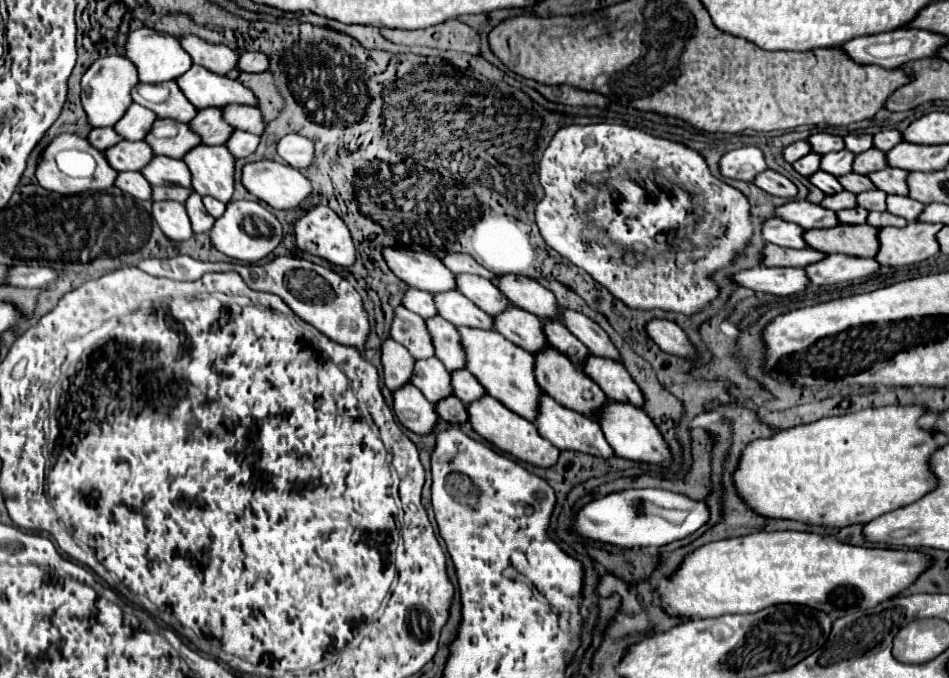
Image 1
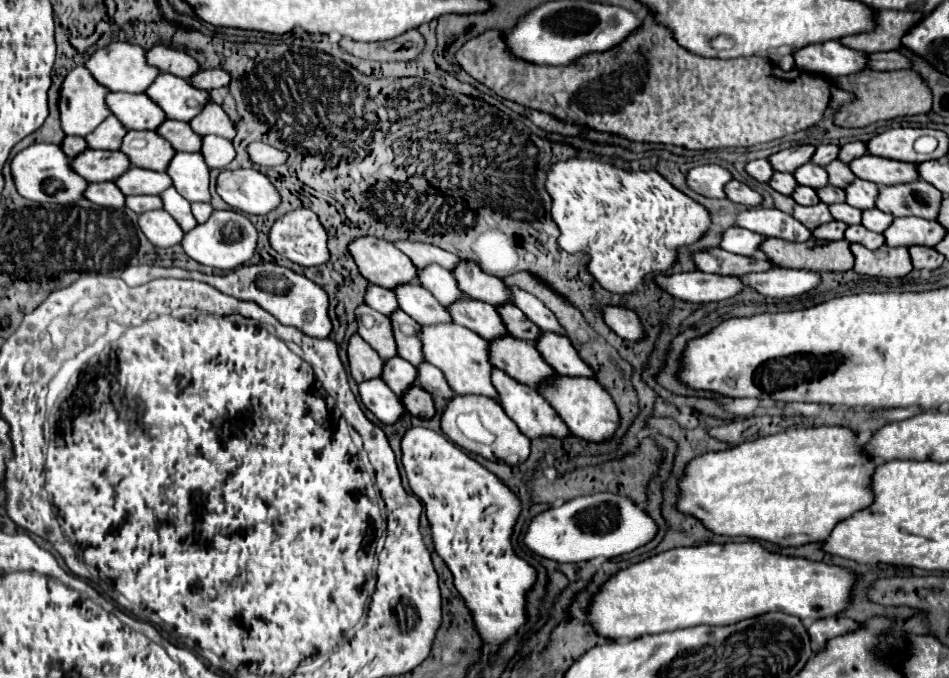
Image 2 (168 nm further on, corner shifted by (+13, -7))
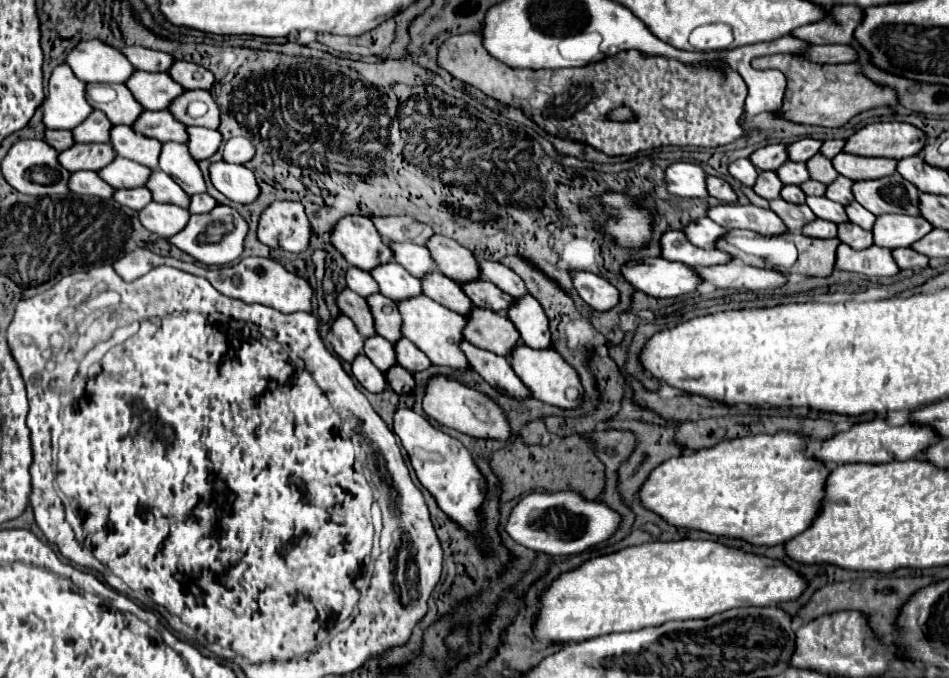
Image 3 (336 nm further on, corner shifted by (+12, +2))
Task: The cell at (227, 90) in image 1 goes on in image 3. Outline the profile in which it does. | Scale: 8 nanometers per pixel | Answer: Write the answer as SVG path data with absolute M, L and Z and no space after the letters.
M135 71L125 85L129 87L129 91L133 91L137 103L141 103L141 107L149 111L167 109L169 103L183 93L183 87L175 83L167 73Z

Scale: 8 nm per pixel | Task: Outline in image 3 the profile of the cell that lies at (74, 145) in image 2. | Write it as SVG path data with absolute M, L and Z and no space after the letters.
M45 131L45 143L49 143L55 151L63 151L73 145L73 137L69 131Z

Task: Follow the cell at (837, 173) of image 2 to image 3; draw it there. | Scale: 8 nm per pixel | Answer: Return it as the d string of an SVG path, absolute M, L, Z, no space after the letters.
M813 155L813 159L809 159L805 167L809 167L809 175L811 175L811 179L821 181L821 183L825 183L825 185L833 183L833 181L839 177L837 171L833 169L831 161L825 159L823 155Z

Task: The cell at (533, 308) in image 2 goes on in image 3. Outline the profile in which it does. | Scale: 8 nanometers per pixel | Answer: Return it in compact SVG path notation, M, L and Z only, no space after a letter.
M479 261L479 271L481 271L481 277L485 281L491 281L495 283L501 291L509 293L511 297L517 297L517 295L525 295L527 289L525 289L525 283L521 281L521 277L511 271L509 267L501 265L501 263L495 263L495 261Z

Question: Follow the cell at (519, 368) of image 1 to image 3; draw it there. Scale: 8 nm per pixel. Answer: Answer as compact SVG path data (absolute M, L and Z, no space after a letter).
M417 295L411 299L403 299L397 301L397 309L401 313L401 335L407 337L409 341L413 341L435 365L447 365L447 367L455 367L455 369L467 369L467 359L459 349L459 343L463 339L461 331L465 327L465 317L435 303L433 299L425 297L425 295Z

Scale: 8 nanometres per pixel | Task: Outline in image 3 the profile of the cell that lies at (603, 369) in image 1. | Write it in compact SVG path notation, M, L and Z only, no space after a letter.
M531 295L515 297L507 309L507 319L513 321L517 327L521 341L533 349L549 349L551 347L551 333L549 333L549 319L543 313L539 301Z

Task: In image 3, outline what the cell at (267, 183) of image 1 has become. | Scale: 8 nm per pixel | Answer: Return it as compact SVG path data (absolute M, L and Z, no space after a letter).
M225 161L211 163L209 177L213 187L235 203L253 203L259 195L253 171L243 165L229 165Z

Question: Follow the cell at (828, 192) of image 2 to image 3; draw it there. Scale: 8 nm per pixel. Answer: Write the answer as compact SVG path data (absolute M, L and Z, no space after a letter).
M809 179L809 181L801 183L799 187L801 187L801 191L805 191L805 195L823 195L827 185L823 185L823 183L819 183L819 181L811 181L811 179Z

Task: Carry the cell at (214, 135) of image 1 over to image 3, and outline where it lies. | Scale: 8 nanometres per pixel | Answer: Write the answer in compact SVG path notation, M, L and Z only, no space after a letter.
M143 111L137 117L137 123L133 123L133 127L141 135L157 139L161 143L165 143L165 141L187 143L185 125L177 123L173 119L173 115L169 115L169 111Z

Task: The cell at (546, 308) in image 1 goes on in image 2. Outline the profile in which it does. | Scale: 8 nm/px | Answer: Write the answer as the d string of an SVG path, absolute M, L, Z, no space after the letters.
M460 262L454 270L454 278L458 280L458 288L474 300L488 302L492 306L512 302L510 288L500 278L484 274L474 262Z

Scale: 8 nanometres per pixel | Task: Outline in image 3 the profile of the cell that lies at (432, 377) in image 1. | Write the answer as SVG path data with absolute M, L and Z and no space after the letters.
M377 335L365 339L363 353L373 361L373 365L375 365L379 371L387 371L389 367L393 367L393 365L397 363L397 361L395 361L393 345L391 345L387 339L381 339L381 337L377 337Z

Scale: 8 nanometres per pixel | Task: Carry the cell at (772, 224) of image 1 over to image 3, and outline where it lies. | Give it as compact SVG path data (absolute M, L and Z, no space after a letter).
M699 217L693 223L689 223L689 227L685 227L683 231L685 231L685 237L693 245L705 249L707 245L713 245L721 235L725 235L727 229L723 229L721 225L713 223L709 217Z

